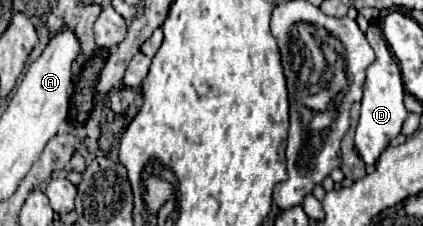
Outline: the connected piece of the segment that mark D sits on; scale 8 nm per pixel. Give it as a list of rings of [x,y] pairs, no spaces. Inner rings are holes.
[[[371,24],[365,34],[367,34],[371,48],[377,54],[377,60],[367,70],[367,84],[365,84],[365,92],[363,92],[363,100],[361,100],[361,118],[359,118],[355,132],[355,148],[367,164],[375,164],[379,154],[385,150],[385,146],[389,146],[389,142],[401,132],[401,126],[407,118],[407,110],[403,104],[405,88],[403,88],[403,80],[401,80],[401,68],[399,68],[395,56],[391,56],[391,52],[389,52],[381,26]]]

